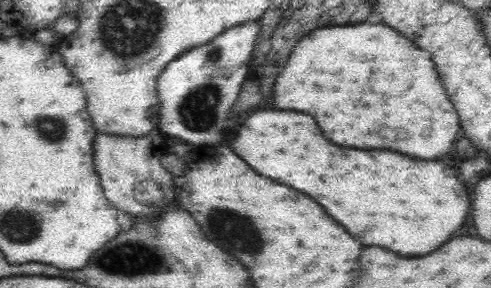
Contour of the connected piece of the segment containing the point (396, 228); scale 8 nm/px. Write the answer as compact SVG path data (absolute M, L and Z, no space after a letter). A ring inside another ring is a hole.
M260 110L246 118L236 130L236 138L230 148L244 158L256 172L278 180L290 188L296 188L312 196L336 222L358 238L366 246L386 246L400 256L424 256L442 246L466 220L470 210L470 198L464 184L458 182L456 170L444 162L424 162L412 160L398 152L378 150L378 160L374 152L332 146L308 114L300 112L276 112Z

